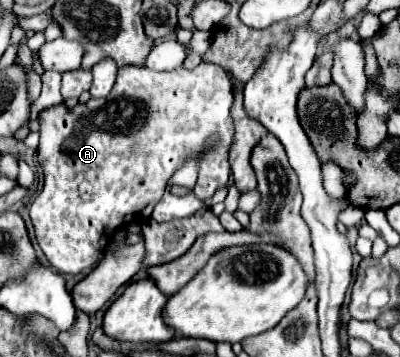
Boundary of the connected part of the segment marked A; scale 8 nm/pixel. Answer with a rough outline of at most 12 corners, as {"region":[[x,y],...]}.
{"region":[[210,63],[122,67],[40,113],[30,207],[58,273],[92,269],[208,135],[228,187],[232,85]]}

